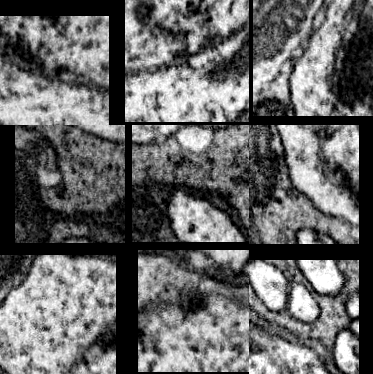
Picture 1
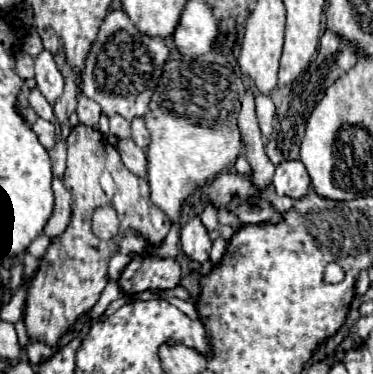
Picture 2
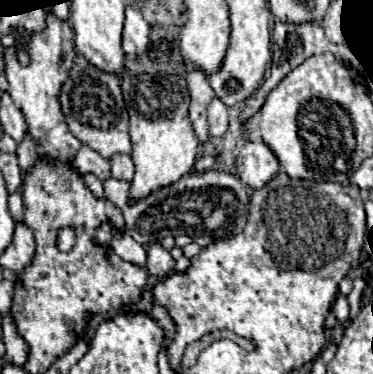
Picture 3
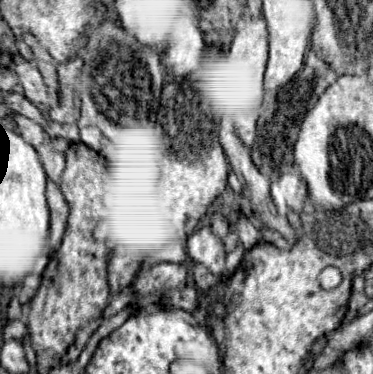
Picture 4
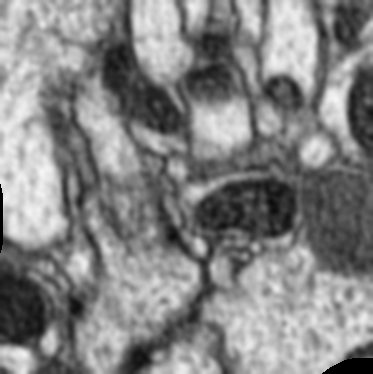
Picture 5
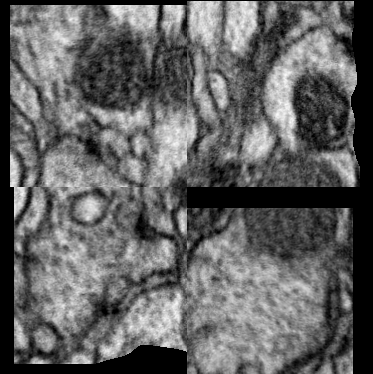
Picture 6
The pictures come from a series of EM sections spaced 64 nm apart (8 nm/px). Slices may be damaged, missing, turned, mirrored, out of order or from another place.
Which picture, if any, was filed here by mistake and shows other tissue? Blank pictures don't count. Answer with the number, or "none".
1

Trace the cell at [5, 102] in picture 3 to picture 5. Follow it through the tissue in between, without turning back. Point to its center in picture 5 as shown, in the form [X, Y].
[76, 141]

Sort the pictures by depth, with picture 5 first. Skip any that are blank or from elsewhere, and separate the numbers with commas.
5, 3, 6, 2, 4

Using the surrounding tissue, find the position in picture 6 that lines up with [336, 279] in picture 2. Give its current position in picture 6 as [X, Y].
[300, 273]

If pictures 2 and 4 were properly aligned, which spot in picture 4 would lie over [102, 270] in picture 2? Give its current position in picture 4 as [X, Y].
[100, 279]

